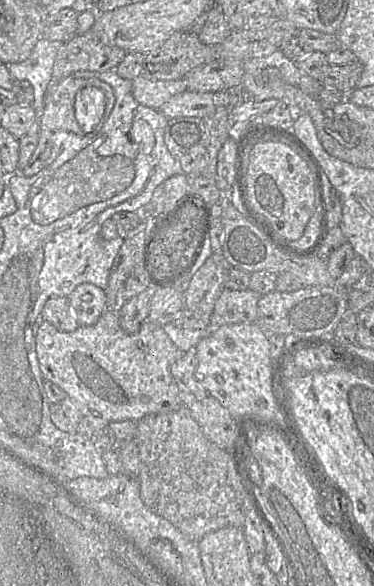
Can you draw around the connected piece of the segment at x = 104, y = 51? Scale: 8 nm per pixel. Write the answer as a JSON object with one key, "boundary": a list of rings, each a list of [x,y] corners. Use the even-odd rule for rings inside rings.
{"boundary":[[[92,29],[82,35],[75,35],[58,48],[51,80],[45,92],[45,101],[64,78],[79,71],[115,70],[126,53],[119,47],[102,43]]]}

